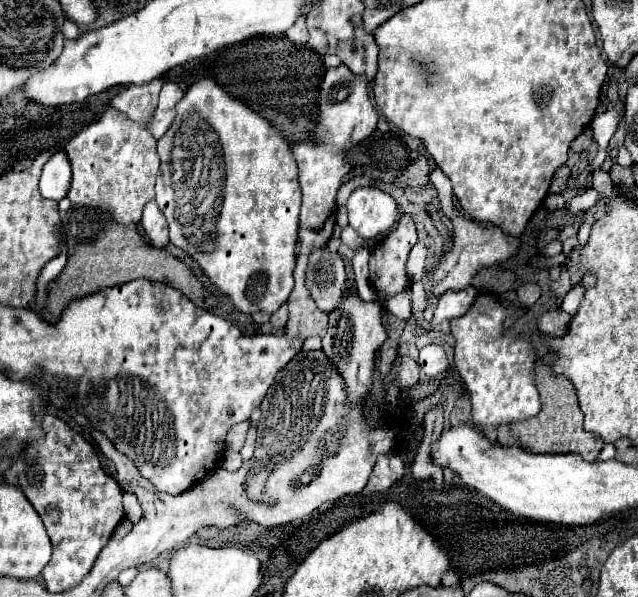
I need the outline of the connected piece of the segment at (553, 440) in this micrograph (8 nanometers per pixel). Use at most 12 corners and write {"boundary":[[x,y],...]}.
{"boundary":[[535,365],[541,411],[509,425],[509,445],[579,453],[595,461],[603,441],[583,429],[575,389]]}

